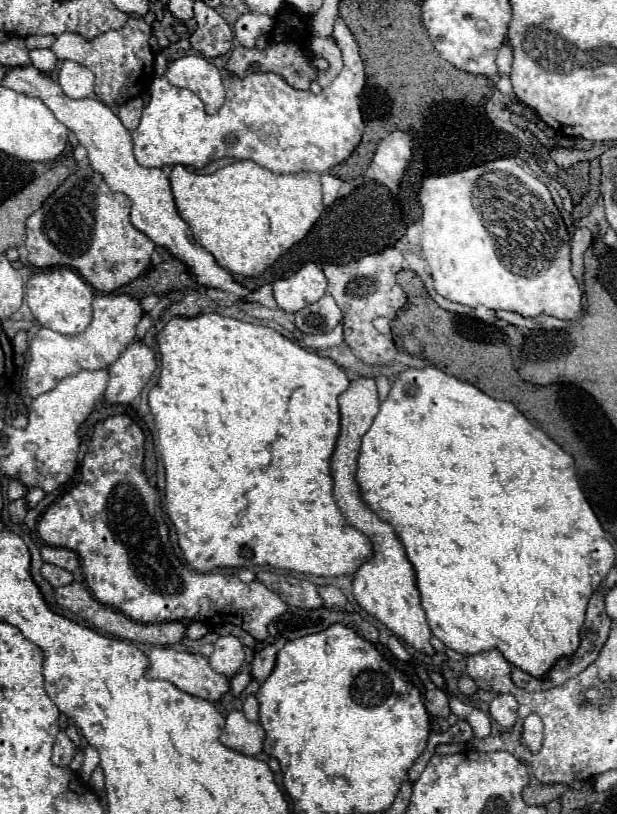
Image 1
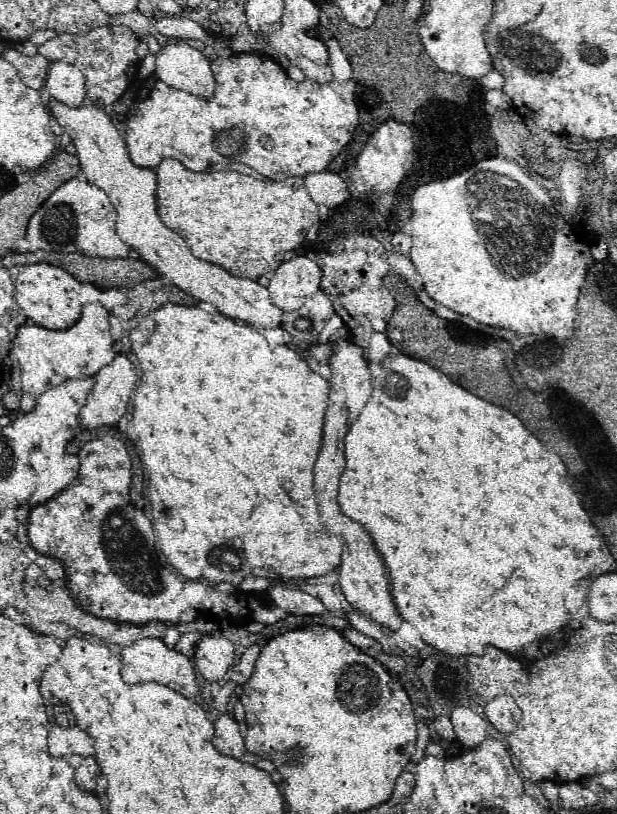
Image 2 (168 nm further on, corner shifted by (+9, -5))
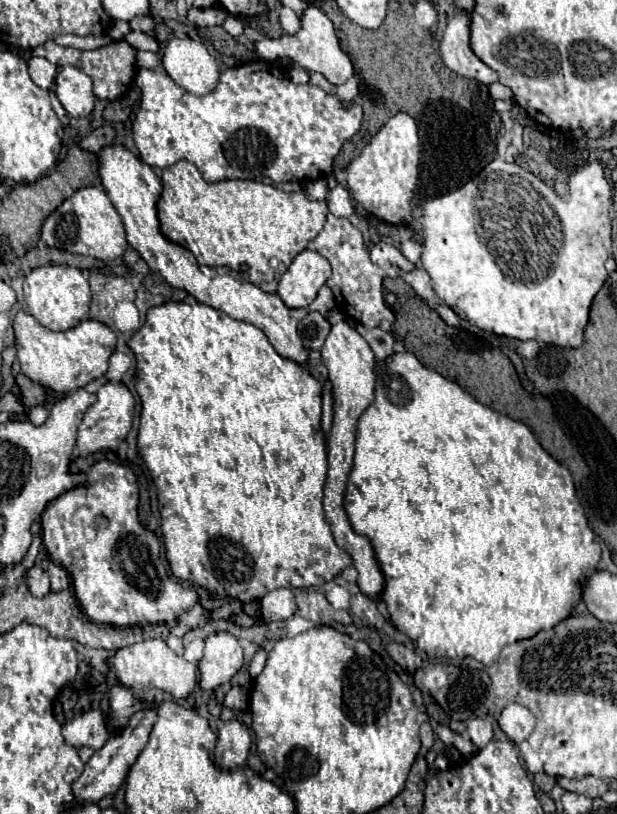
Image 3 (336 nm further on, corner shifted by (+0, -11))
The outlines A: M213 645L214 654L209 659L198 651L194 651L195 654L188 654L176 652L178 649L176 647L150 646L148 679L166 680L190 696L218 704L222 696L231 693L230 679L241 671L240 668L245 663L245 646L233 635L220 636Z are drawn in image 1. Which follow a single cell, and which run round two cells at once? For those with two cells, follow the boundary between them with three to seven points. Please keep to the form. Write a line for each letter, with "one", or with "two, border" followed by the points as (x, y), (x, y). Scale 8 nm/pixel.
A: two, border (209, 659), (209, 665), (229, 679)

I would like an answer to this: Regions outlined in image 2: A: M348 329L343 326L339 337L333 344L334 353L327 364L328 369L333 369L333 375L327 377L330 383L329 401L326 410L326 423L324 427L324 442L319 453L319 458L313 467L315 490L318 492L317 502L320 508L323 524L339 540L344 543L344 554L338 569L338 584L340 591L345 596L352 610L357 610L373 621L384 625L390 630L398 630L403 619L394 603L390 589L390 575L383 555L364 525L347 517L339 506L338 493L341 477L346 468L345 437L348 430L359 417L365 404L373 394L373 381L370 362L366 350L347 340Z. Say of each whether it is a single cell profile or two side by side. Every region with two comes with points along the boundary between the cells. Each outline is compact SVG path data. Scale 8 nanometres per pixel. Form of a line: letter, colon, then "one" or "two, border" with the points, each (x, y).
A: one

